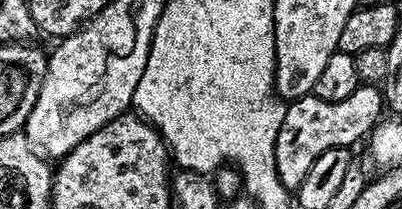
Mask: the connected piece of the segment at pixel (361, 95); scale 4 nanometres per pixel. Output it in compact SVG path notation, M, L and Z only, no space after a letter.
M361 83L354 94L350 94L350 98L342 98L342 102L326 102L311 94L291 101L285 107L274 150L274 160L282 186L289 190L300 188L302 178L310 174L310 166L314 166L314 162L318 162L318 158L322 158L326 150L351 149L352 144L358 143L363 136L365 139L380 123L385 108L383 91L365 83Z

